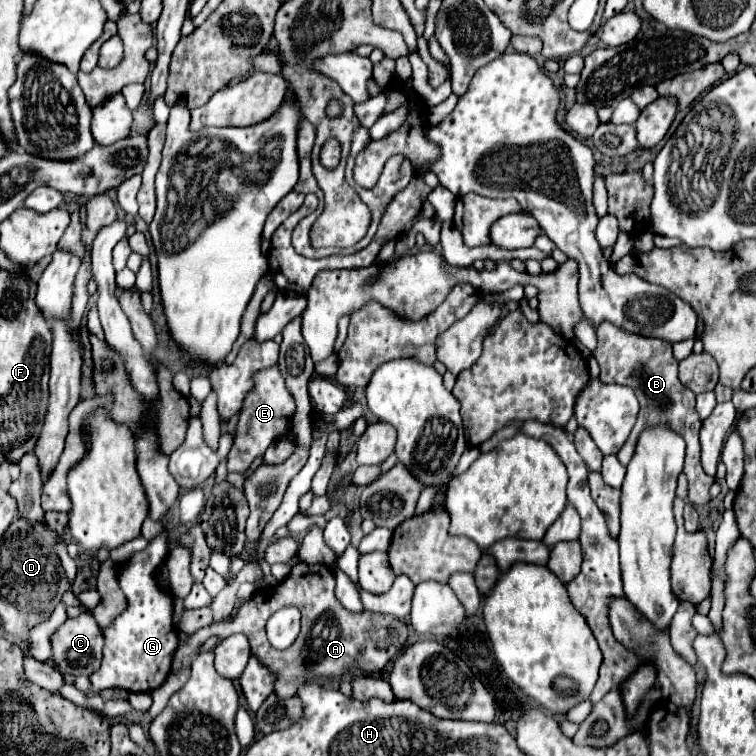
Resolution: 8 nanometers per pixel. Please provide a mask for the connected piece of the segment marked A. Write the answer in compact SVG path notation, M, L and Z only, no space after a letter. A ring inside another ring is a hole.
M296 563L290 571L290 575L274 587L264 587L258 589L250 601L242 603L236 617L232 621L222 621L214 623L208 627L199 629L186 639L186 643L176 651L174 663L172 663L172 673L178 675L184 667L184 659L192 659L198 655L202 643L216 635L219 639L224 639L234 633L244 633L250 641L250 647L254 655L266 663L274 673L276 673L276 695L286 699L294 697L300 683L308 681L310 677L336 677L346 671L366 671L366 673L380 673L386 663L402 649L402 645L408 639L408 625L390 615L384 613L350 613L342 607L342 603L334 595L334 573L330 571L328 565L306 565L306 563ZM284 605L294 605L302 611L302 631L294 645L290 645L284 651L274 649L264 631L264 623L268 617L282 609Z

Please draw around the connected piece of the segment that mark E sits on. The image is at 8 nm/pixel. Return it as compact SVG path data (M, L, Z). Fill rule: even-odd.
M270 367L270 369L256 373L254 383L256 383L256 387L246 397L244 409L240 413L236 439L234 439L234 445L228 455L228 471L244 473L250 467L250 463L266 451L268 445L272 445L280 435L288 433L288 429L292 427L292 415L294 415L296 403L294 403L294 397L288 393L278 367Z

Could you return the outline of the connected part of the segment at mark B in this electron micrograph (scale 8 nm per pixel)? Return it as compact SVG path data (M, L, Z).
M602 321L598 325L598 347L594 351L594 357L600 363L600 379L604 383L618 383L632 387L640 401L640 415L638 421L618 451L618 459L622 465L628 465L634 449L636 439L646 429L646 425L666 425L674 433L678 433L686 441L686 461L684 461L684 475L688 477L688 499L692 505L706 505L710 503L710 485L714 483L714 477L706 475L700 465L700 417L696 413L696 395L686 389L678 379L678 361L672 355L672 343L654 339L654 337L638 337L638 333L624 333L624 329L618 329L616 325L610 325L608 321Z

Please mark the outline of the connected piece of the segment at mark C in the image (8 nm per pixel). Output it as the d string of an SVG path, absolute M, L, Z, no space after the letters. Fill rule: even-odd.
M90 613L66 619L52 635L52 663L60 673L90 675L102 661L102 629Z

